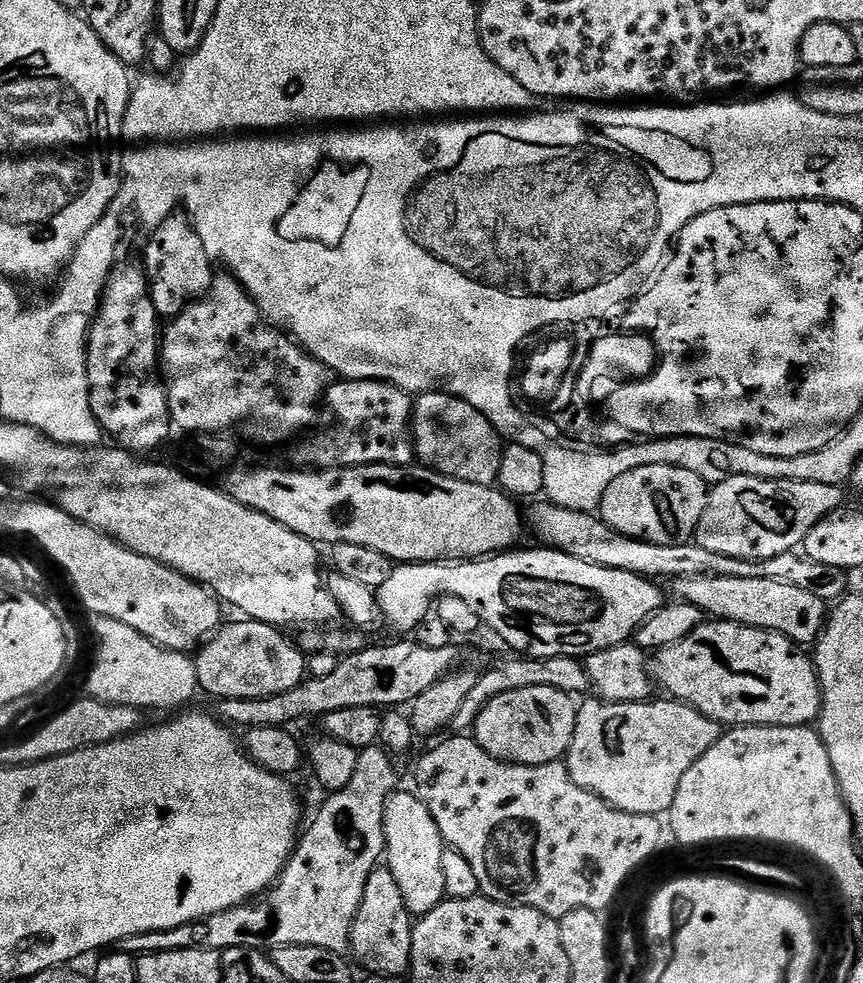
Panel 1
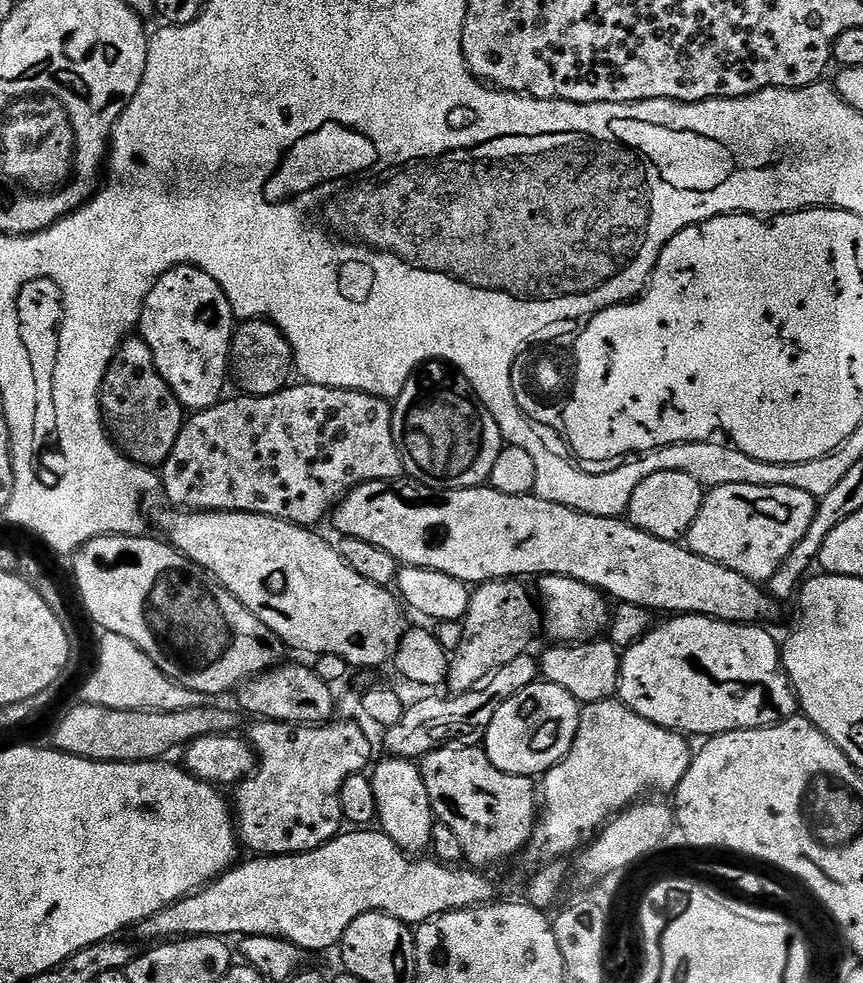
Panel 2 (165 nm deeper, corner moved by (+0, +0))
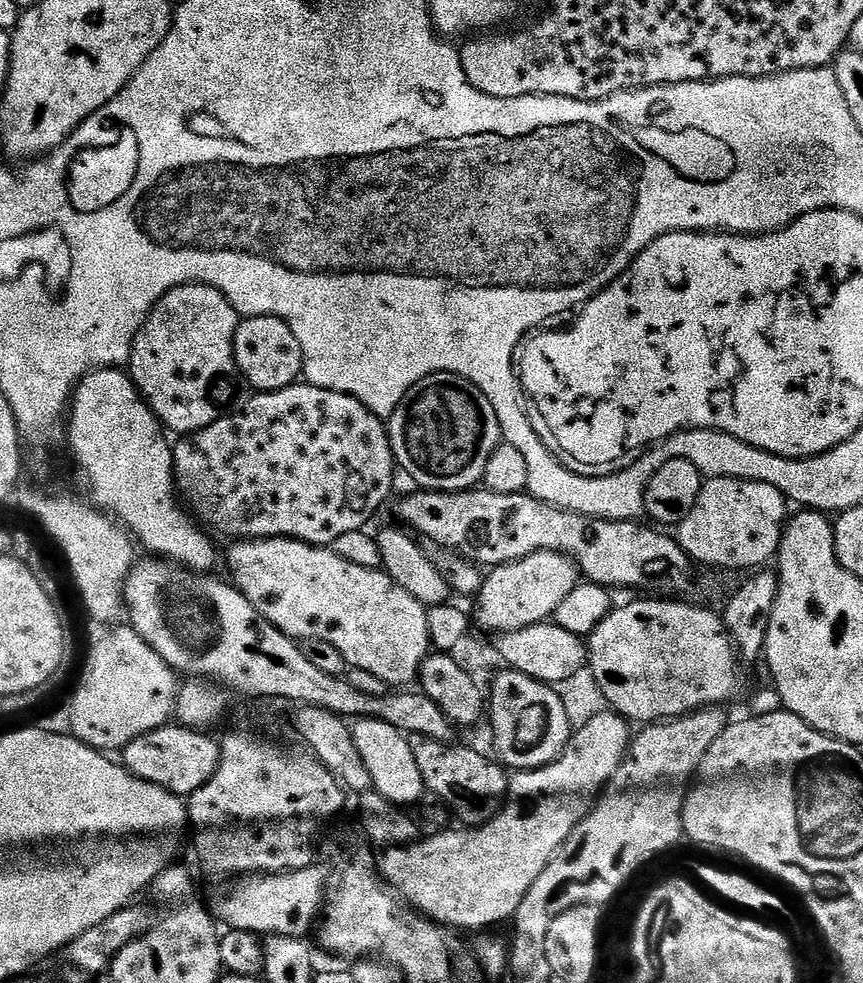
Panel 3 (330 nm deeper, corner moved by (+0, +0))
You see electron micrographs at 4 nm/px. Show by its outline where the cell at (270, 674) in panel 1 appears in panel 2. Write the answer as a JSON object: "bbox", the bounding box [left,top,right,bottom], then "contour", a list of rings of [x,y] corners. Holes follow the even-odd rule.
{"bbox":[239,664,333,726],"contour":[[[288,664],[277,666],[245,683],[239,689],[240,704],[252,715],[252,718],[261,720],[280,720],[284,724],[306,724],[315,726],[327,724],[333,719],[332,716],[332,692],[333,685],[327,684],[322,677],[311,667],[303,668],[300,664]]]}

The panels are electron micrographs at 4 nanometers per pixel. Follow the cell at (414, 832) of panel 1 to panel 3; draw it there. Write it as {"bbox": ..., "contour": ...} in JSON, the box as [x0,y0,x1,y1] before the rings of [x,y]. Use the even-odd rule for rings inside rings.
{"bbox":[351,719,426,805],"contour":[[[357,719],[351,725],[351,730],[352,740],[358,746],[358,754],[362,754],[362,762],[366,762],[366,770],[370,770],[373,789],[378,794],[382,794],[382,798],[395,804],[419,805],[424,799],[426,789],[422,770],[418,770],[418,762],[414,762],[414,750],[410,746],[408,736],[394,726],[390,726],[390,722],[381,720]]]}

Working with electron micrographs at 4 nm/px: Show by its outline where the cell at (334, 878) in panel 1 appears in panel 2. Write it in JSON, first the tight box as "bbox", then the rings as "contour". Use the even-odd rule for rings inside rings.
{"bbox":[383,654,538,761],"contour":[[[525,654],[518,658],[506,662],[506,666],[502,666],[497,672],[492,673],[488,679],[477,684],[469,692],[461,692],[459,694],[449,695],[449,700],[443,700],[440,696],[432,696],[436,694],[428,694],[425,700],[416,700],[407,705],[402,714],[402,718],[398,718],[398,722],[394,722],[394,726],[390,726],[383,733],[384,744],[389,748],[391,755],[396,758],[415,761],[422,758],[428,752],[432,752],[435,748],[445,746],[476,746],[481,743],[482,737],[487,732],[490,722],[496,713],[496,707],[502,702],[506,702],[510,698],[514,698],[514,694],[518,694],[518,690],[526,690],[526,686],[537,683],[538,680],[538,660],[535,655]]]}

